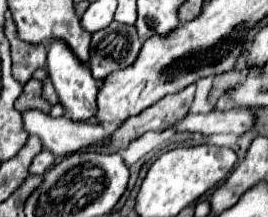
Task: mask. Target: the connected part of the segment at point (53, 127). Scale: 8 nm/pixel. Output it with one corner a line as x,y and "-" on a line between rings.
37,109
23,111
23,129
29,135
39,137
43,147
53,155
67,155
107,139
105,129
93,121
73,123
67,115
51,117
49,113

